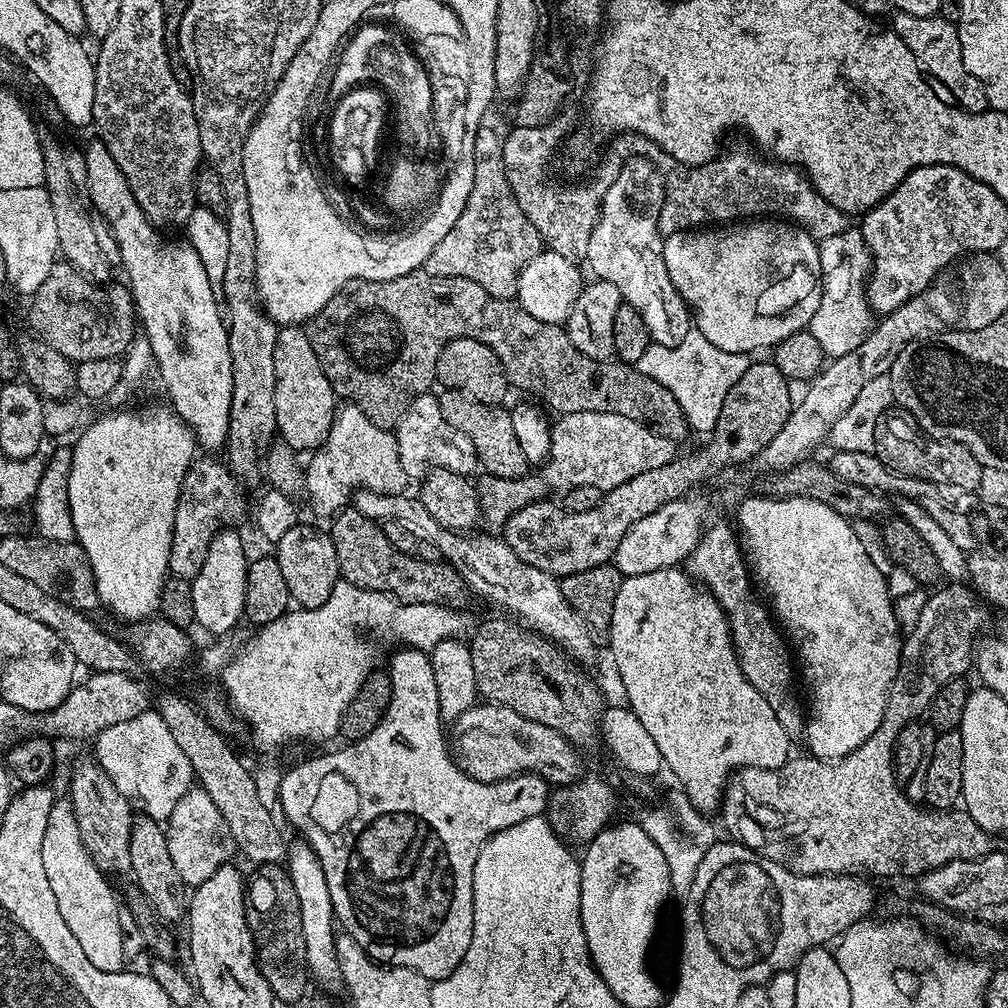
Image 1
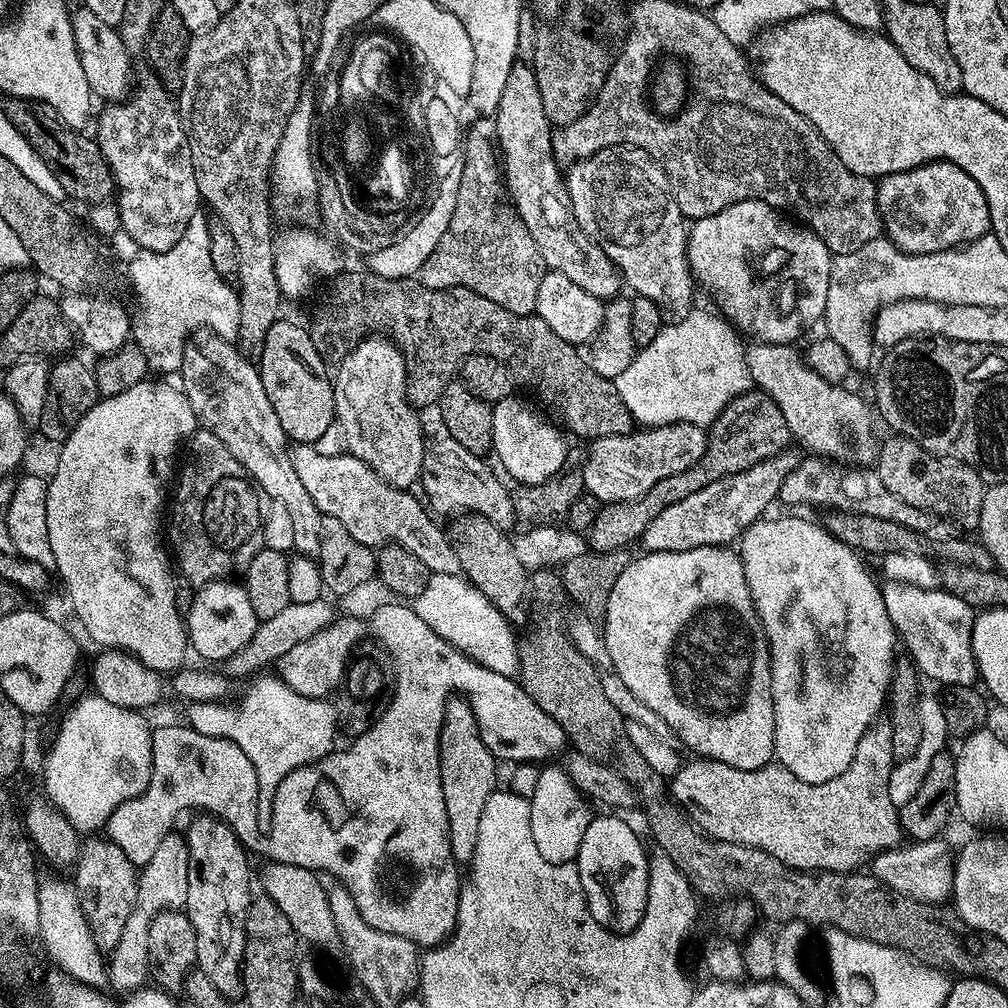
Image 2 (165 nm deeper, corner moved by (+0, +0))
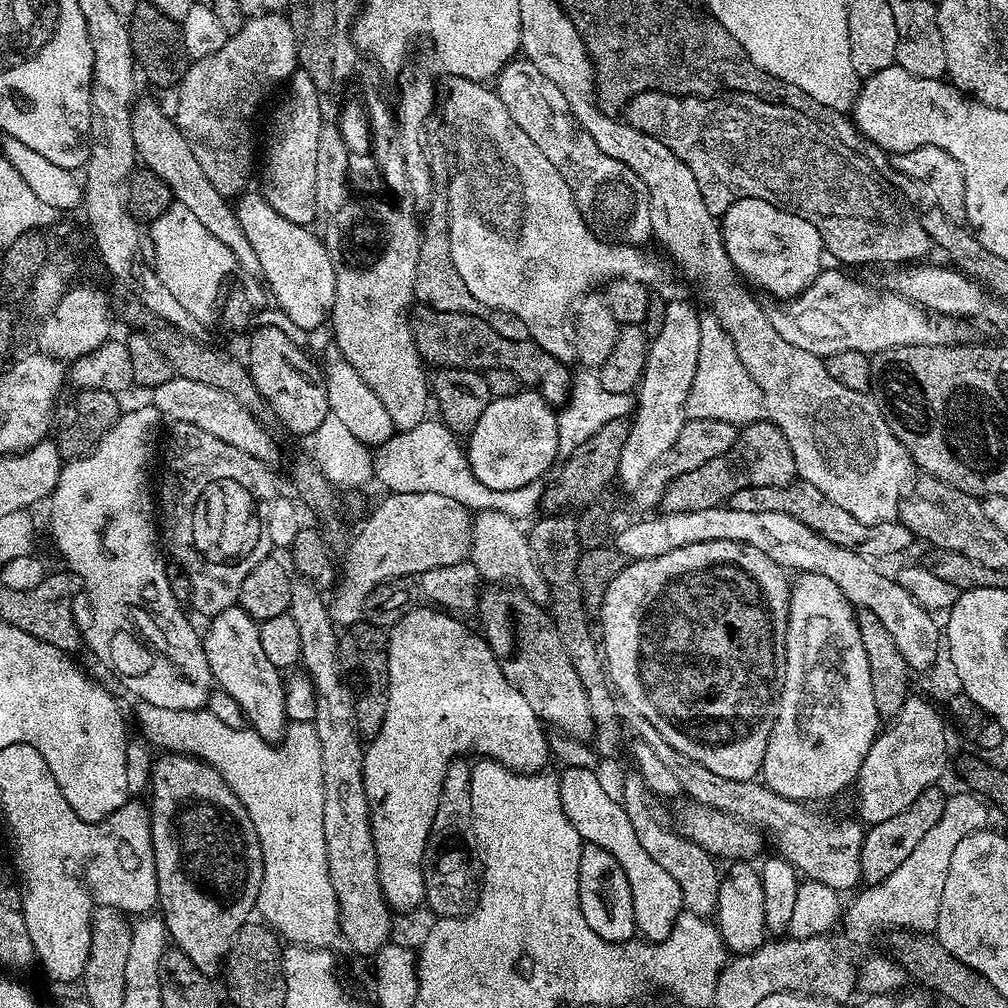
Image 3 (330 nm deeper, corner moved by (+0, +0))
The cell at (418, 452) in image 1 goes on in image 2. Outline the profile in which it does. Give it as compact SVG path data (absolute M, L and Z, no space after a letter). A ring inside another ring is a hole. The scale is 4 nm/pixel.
M443 438L444 440L436 440L427 445L424 453L424 465L420 471L419 487L424 487L424 492L428 495L426 504L433 513L455 517L457 514L471 514L473 516L481 516L494 523L501 530L508 530L511 524L514 524L516 515L514 514L514 506L512 505L513 493L508 492L508 488L492 473L492 468L487 464L484 456L475 456L470 450L466 450L466 446L462 446L457 440L451 438Z

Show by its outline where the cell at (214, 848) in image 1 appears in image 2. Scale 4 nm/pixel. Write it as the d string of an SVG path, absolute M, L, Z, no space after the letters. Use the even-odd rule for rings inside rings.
M172 830L168 836L162 839L150 862L139 869L136 881L138 894L134 902L134 910L130 910L130 918L126 918L126 926L122 930L122 938L118 938L118 946L114 946L114 950L107 957L107 987L112 987L116 992L124 992L120 994L131 994L143 989L149 979L148 947L150 946L150 924L152 919L163 912L183 909L188 903L188 842L181 833L179 836L177 832Z

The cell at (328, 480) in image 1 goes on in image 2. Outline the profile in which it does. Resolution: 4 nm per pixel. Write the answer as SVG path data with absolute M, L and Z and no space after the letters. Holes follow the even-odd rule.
M365 338L356 344L346 354L344 360L339 361L334 372L332 393L336 407L338 428L344 431L344 444L347 455L366 462L368 468L377 472L391 488L411 489L420 479L420 471L424 465L426 439L420 429L417 409L408 403L406 394L406 366L404 356L399 348L387 338Z

